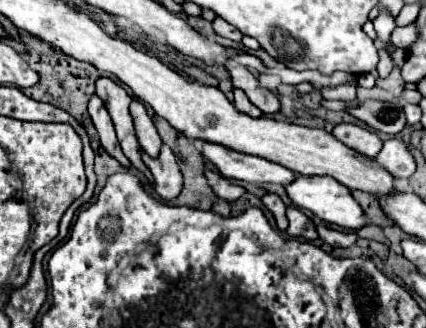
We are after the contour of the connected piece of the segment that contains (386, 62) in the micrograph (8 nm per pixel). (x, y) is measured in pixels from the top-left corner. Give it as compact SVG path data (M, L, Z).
M380 49L380 51L378 51L378 55L380 55L380 63L378 63L378 67L376 67L378 77L386 77L386 75L396 67L396 65L394 65L394 61L392 61L392 57L390 57L390 53L388 53L388 51Z

